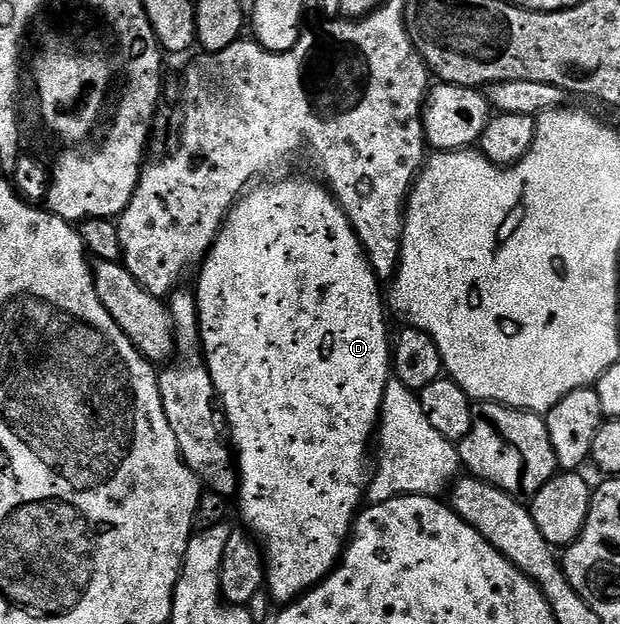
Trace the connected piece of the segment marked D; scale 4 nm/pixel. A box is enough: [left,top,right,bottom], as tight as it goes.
[197,177,392,603]

